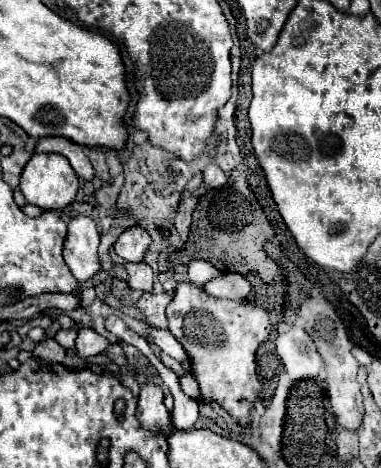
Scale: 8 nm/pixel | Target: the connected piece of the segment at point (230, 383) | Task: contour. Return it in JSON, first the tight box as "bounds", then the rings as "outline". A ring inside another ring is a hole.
{"bounds":[166,282,270,428],"outline":[[[182,282],[174,292],[174,300],[166,308],[166,316],[168,316],[168,330],[184,346],[190,358],[192,376],[200,386],[198,402],[218,402],[234,418],[236,424],[248,428],[252,422],[250,410],[254,408],[254,402],[262,392],[262,385],[256,372],[256,350],[270,334],[270,312],[264,310],[262,306],[254,306],[244,300],[214,298],[206,294],[202,288],[190,282]]]}

